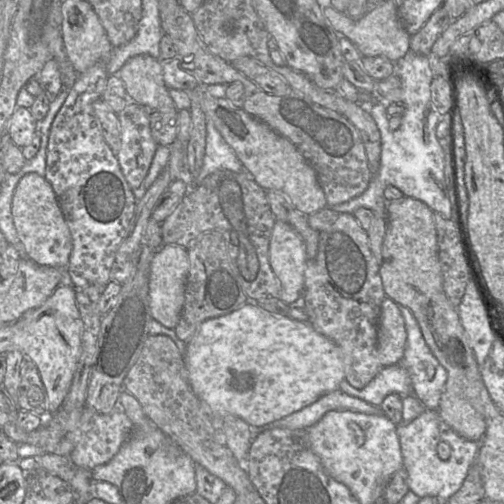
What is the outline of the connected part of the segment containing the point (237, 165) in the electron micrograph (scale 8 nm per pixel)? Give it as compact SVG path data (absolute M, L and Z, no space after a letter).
M206 120L206 146L203 164L191 187L202 182L209 174L221 170L242 172L244 166L211 120Z

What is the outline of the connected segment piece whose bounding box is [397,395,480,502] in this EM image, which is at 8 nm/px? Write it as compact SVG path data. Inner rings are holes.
M414 395L403 397L403 423L397 426L409 491L420 498L431 496L447 501L460 489L470 467L475 463L480 442L460 436L439 418L436 410L426 409ZM440 441L446 442L451 448L451 456L446 461L437 455L436 447Z

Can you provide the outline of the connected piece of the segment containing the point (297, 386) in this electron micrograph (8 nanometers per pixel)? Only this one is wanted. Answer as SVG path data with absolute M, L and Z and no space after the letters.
M255 300L245 302L238 309L226 315L203 321L193 338L186 343L186 351L183 357L191 388L198 398L208 407L210 414L219 415L223 418L228 415L239 417L253 429L264 427L309 406L324 394L338 390L339 384L345 379L342 353L333 341L318 333L308 321L298 321L289 316L273 314L260 307Z

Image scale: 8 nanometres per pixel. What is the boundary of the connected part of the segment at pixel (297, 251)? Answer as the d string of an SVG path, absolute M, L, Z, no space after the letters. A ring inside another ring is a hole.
M276 220L273 226L269 261L280 283L280 300L292 304L302 296L308 258L305 242L287 222Z

